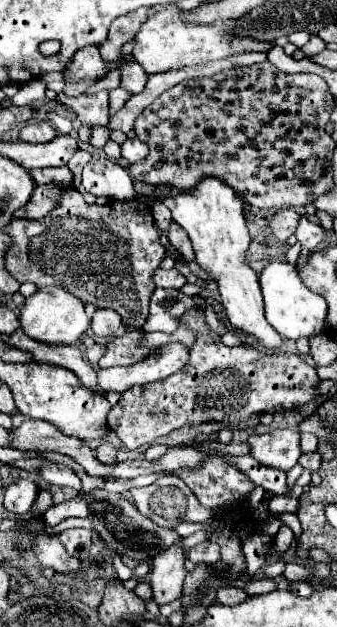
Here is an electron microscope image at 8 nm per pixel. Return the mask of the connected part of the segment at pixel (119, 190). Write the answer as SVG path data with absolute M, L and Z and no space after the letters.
M93 157L85 165L83 187L95 197L111 197L117 201L137 197L129 173L115 159L107 157Z

